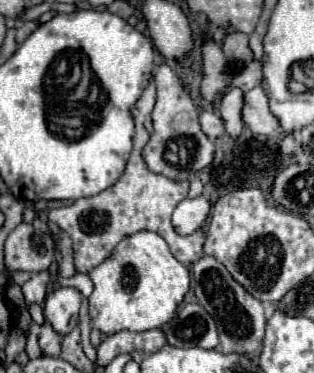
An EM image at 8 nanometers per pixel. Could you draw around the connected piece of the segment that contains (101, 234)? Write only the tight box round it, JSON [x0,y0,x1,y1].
[50,123,206,273]

